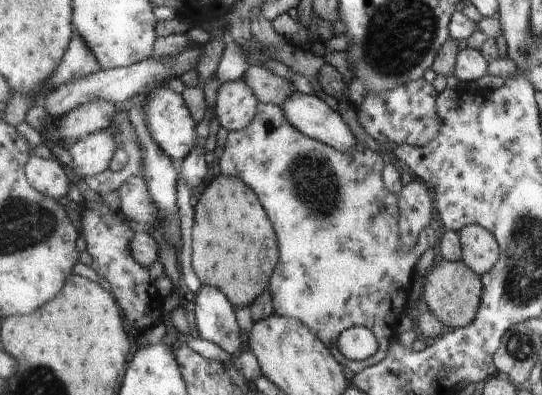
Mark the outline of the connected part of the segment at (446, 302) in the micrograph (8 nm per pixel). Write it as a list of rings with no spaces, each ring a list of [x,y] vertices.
[[[442,260],[428,271],[427,283],[422,286],[426,306],[437,316],[445,329],[460,328],[469,325],[477,317],[481,306],[484,284],[481,275],[474,274],[462,261]]]

